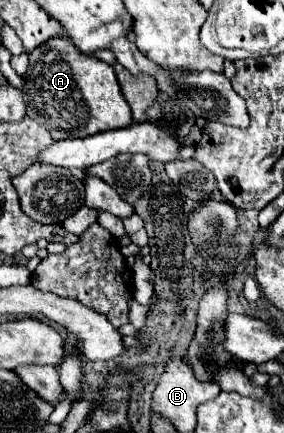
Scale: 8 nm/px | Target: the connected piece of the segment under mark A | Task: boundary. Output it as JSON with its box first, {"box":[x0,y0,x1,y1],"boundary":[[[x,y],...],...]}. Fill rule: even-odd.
{"box":[22,34,132,140],"boundary":[[[66,34],[46,40],[42,46],[34,48],[28,58],[28,70],[22,74],[26,114],[44,126],[54,140],[86,138],[120,126],[126,128],[132,122],[114,68],[96,56],[80,52]]]}

